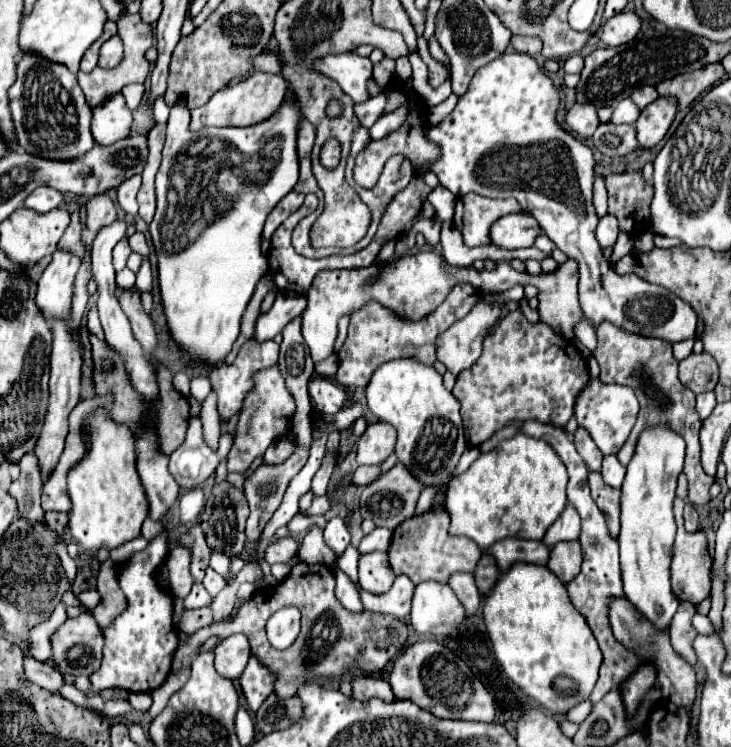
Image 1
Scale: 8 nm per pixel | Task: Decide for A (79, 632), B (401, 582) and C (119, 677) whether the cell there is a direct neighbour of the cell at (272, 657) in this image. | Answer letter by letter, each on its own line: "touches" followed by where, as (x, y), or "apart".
A: apart
B: touches (386, 613)
C: touches (172, 661)

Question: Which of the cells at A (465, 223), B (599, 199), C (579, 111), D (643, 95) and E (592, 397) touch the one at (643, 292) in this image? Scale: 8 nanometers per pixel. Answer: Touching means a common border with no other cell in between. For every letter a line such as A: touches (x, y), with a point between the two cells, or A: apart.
A: touches (494, 198)
B: touches (592, 198)
C: touches (573, 135)
D: apart
E: apart

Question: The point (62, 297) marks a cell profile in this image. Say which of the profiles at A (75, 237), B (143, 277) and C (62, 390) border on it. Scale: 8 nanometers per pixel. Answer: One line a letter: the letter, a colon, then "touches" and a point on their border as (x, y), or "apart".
A: touches (70, 253)
B: apart
C: touches (59, 320)

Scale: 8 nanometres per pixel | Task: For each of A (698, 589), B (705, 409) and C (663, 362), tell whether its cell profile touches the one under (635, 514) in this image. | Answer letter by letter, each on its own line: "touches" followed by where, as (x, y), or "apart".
A: touches (671, 548)
B: apart
C: touches (667, 428)

